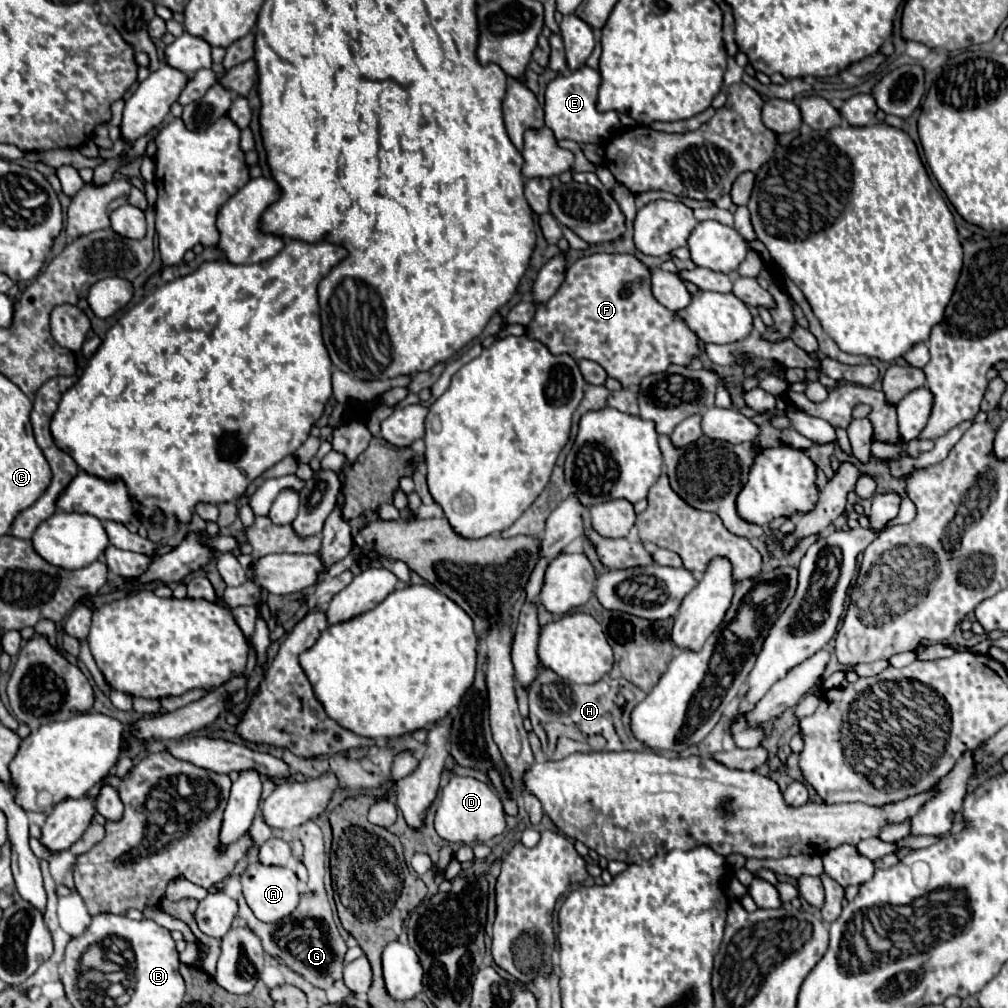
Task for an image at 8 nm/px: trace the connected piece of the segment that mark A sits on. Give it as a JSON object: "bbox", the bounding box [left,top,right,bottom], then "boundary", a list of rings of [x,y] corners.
{"bbox":[241,862,299,922],"boundary":[[[261,862],[249,864],[241,874],[241,886],[249,908],[263,922],[279,922],[281,918],[285,918],[285,914],[291,914],[299,902],[297,876],[291,868],[285,866],[265,866]]]}

